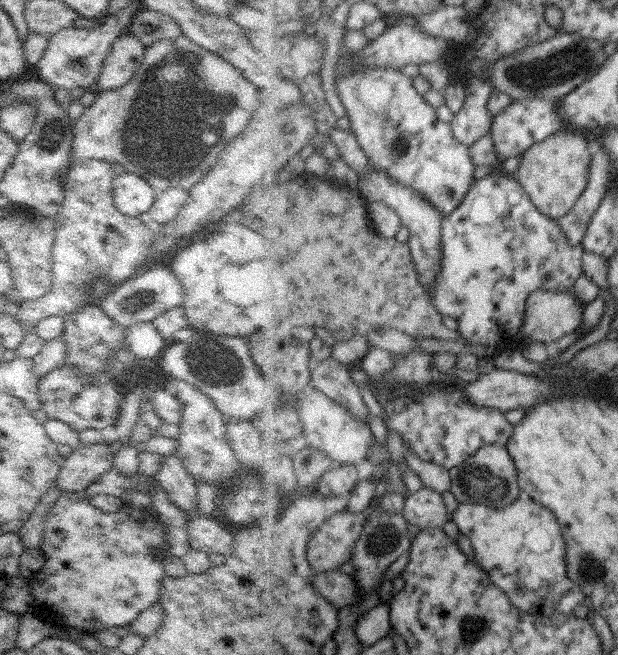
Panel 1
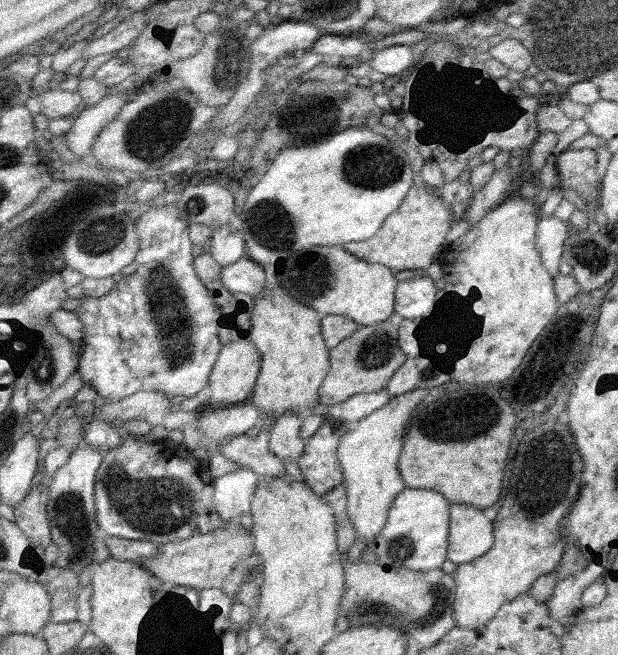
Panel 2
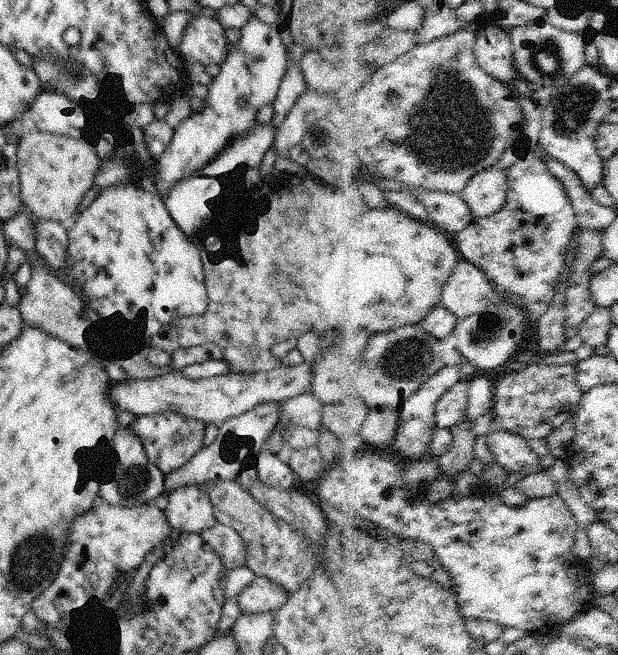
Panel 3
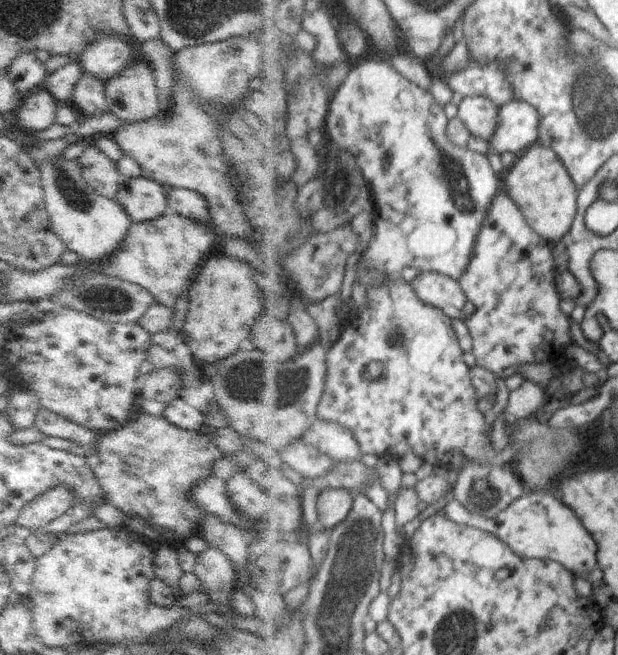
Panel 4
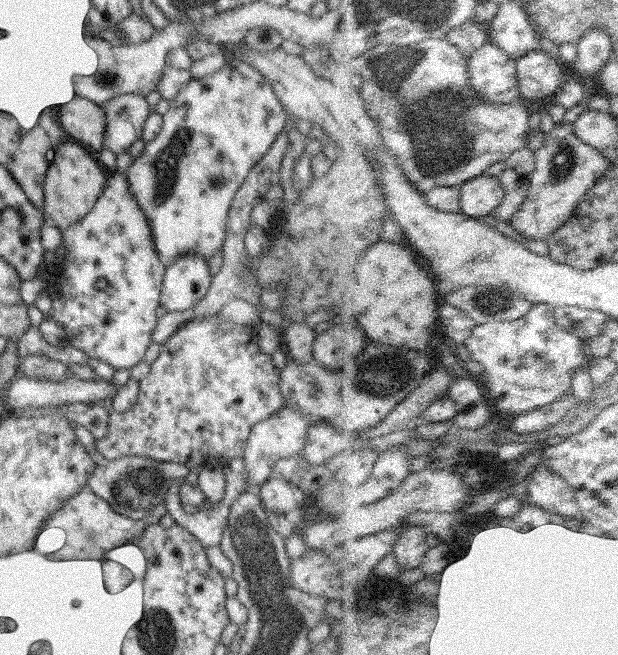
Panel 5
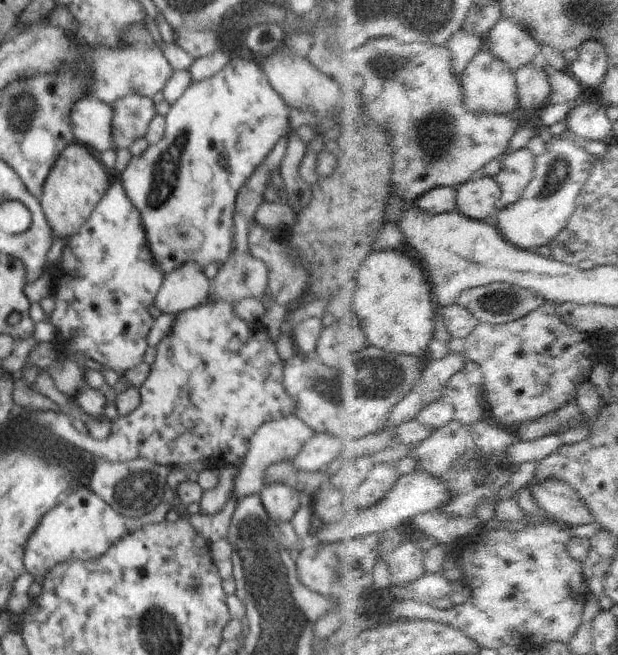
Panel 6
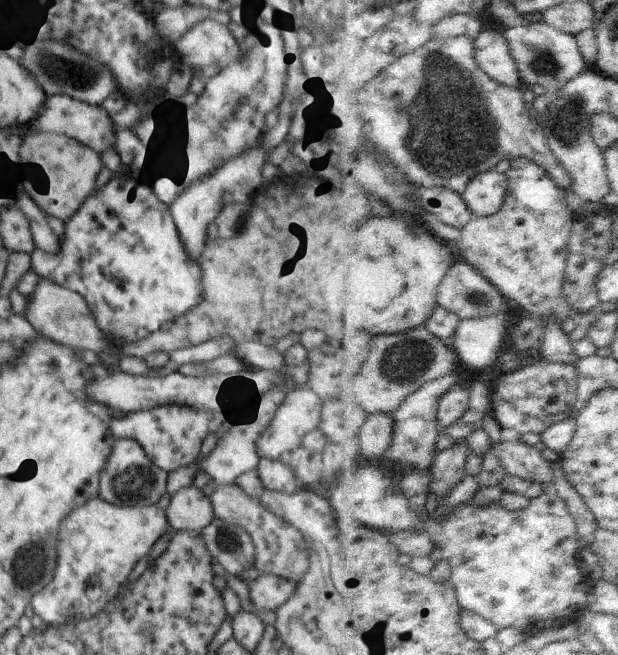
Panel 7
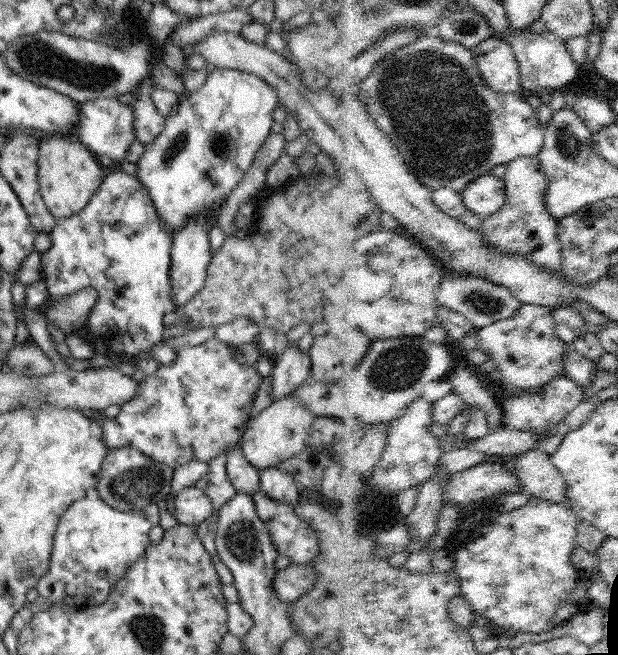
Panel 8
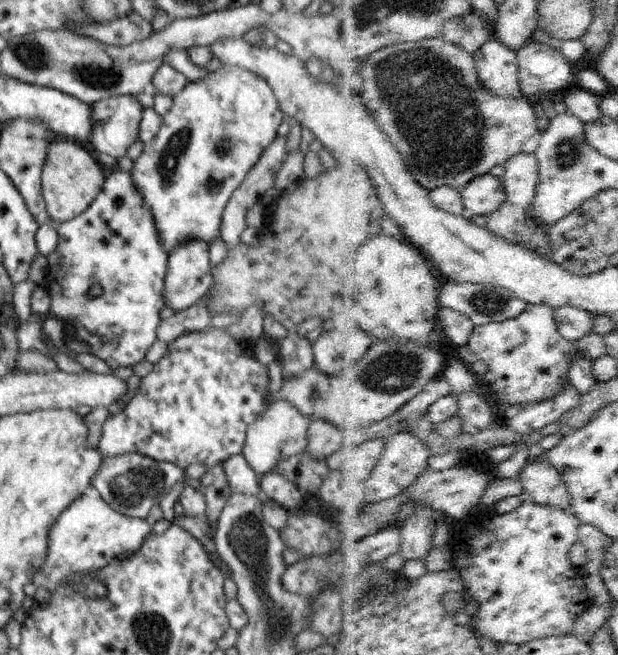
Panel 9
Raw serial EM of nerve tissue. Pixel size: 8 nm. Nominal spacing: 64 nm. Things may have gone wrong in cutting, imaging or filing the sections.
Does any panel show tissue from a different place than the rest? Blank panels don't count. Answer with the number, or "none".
2

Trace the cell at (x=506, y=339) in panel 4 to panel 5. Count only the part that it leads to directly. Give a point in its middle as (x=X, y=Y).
(x=114, y=243)

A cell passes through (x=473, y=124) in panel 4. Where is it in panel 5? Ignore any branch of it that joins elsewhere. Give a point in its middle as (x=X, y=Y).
(x=126, y=115)

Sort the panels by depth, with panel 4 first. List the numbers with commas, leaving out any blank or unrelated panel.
4, 6, 5, 9, 8, 1, 7, 3

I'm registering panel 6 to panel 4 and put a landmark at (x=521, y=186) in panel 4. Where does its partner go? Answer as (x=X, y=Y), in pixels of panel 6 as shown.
(x=96, y=186)

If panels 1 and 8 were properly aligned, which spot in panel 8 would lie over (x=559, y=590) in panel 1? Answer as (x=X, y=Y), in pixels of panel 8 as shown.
(x=58, y=590)

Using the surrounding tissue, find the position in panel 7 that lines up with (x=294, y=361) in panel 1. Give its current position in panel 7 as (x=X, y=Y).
(x=323, y=361)

